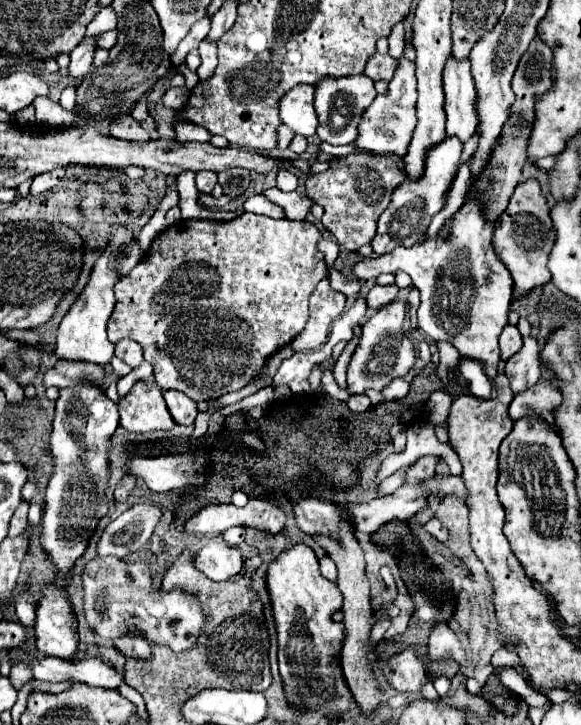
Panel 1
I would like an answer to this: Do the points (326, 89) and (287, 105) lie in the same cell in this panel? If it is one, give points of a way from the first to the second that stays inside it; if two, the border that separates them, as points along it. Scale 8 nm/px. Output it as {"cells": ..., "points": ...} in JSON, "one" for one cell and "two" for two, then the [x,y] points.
{"cells":"two","points":[[314,86],[314,107],[319,119],[319,125],[317,126],[316,134]]}

